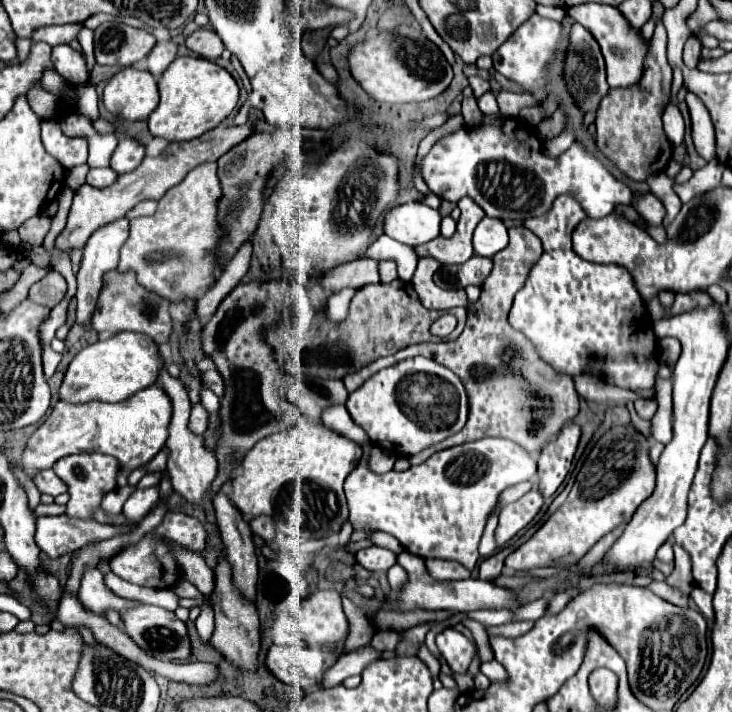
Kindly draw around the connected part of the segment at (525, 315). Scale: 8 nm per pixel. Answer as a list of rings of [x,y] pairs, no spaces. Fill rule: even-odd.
[[[561,195],[547,213],[523,223],[541,239],[543,255],[531,269],[525,287],[515,295],[509,323],[527,335],[539,355],[559,373],[575,377],[589,365],[591,355],[605,355],[601,363],[605,381],[631,391],[653,389],[655,371],[661,367],[657,339],[631,275],[619,265],[589,263],[571,249],[571,231],[585,217],[573,197]]]

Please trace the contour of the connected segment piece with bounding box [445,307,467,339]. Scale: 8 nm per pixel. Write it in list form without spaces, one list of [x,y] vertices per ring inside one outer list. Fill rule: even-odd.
[[[459,307],[459,309],[451,309],[451,313],[457,317],[457,327],[455,327],[455,331],[453,331],[449,337],[445,337],[445,339],[457,339],[457,337],[461,335],[463,327],[465,327],[465,317],[467,317],[467,311],[463,311],[463,307]]]

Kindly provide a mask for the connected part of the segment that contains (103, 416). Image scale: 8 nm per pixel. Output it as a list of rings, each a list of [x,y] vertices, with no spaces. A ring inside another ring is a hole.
[[[151,385],[129,399],[121,403],[87,403],[87,405],[73,405],[59,401],[47,421],[31,435],[21,459],[19,467],[23,473],[33,479],[37,473],[39,479],[35,479],[35,485],[41,493],[47,495],[61,495],[67,493],[67,485],[53,473],[45,471],[53,467],[55,461],[67,455],[75,453],[107,453],[113,455],[119,461],[119,475],[127,477],[133,469],[139,469],[139,465],[147,465],[165,445],[167,441],[167,427],[171,419],[171,403],[167,403],[167,395],[159,391],[157,385]]]

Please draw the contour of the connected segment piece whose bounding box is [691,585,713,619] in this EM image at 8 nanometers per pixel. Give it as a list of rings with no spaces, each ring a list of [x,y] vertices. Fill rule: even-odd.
[[[693,587],[691,589],[691,599],[695,601],[695,605],[699,607],[699,611],[707,617],[707,619],[713,619],[713,605],[711,605],[711,595],[707,595],[701,587]]]

